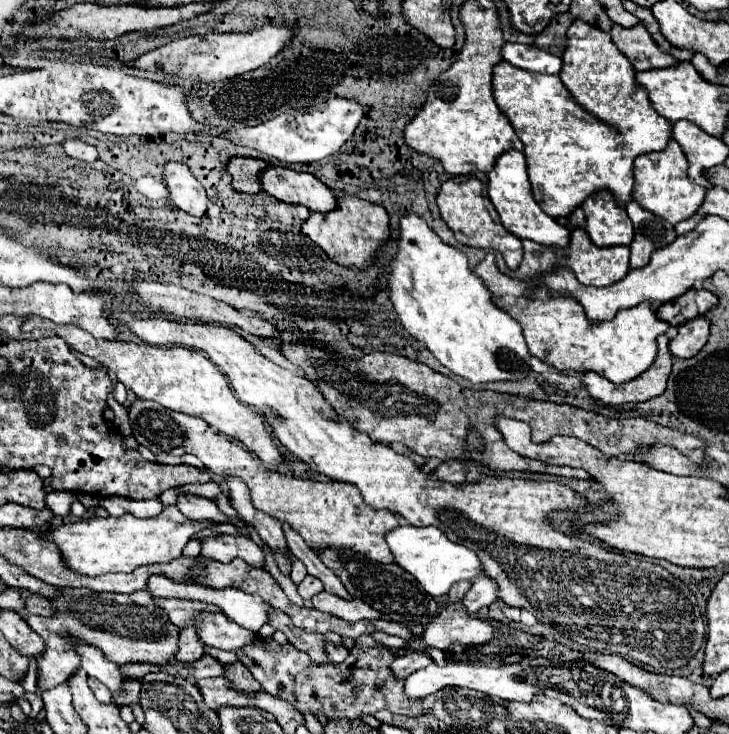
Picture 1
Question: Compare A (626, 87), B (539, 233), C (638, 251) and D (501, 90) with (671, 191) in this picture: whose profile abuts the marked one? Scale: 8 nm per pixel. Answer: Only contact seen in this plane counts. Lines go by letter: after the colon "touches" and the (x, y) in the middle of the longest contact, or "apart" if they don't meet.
A: touches (652, 151)
B: apart
C: touches (651, 212)
D: touches (634, 180)

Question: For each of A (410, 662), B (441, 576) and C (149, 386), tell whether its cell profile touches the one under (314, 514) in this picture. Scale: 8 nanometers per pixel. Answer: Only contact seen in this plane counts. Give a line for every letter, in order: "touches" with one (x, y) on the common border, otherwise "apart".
A: apart
B: touches (387, 542)
C: touches (185, 413)

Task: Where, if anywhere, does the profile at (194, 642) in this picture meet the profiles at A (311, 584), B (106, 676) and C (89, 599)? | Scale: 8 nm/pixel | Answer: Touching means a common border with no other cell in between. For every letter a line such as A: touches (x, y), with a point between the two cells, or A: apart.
A: apart
B: apart
C: touches (178, 647)

